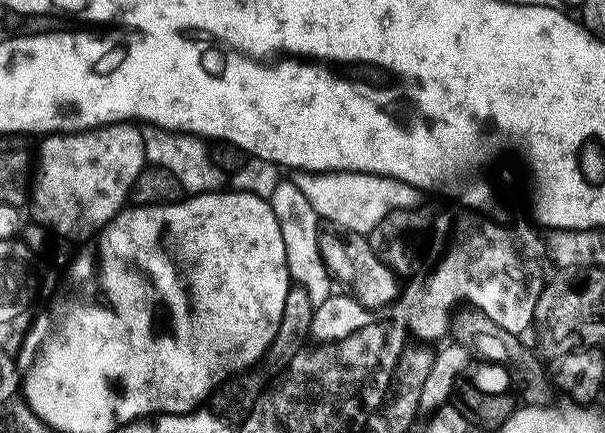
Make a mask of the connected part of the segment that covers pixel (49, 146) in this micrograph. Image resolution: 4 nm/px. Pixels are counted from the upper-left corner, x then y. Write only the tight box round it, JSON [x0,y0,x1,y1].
[31,122,147,239]

